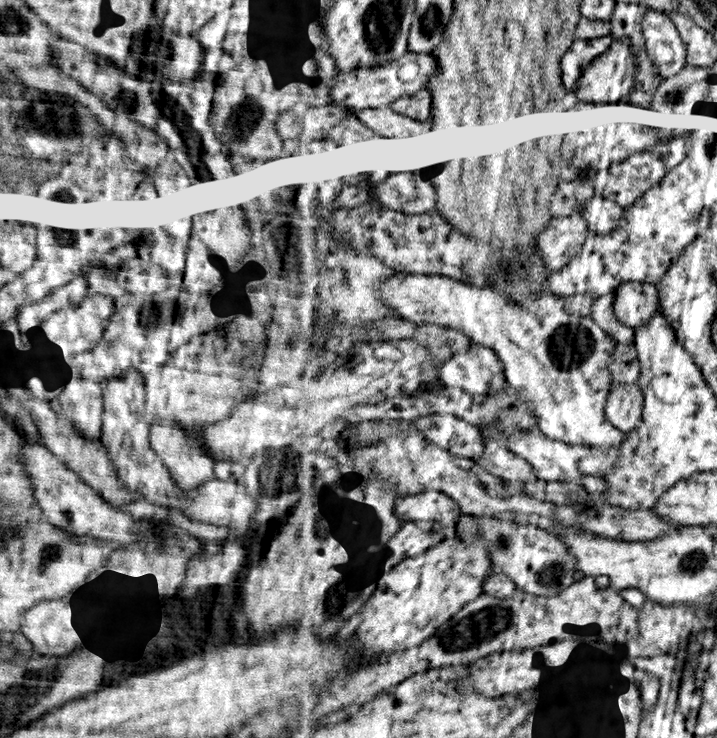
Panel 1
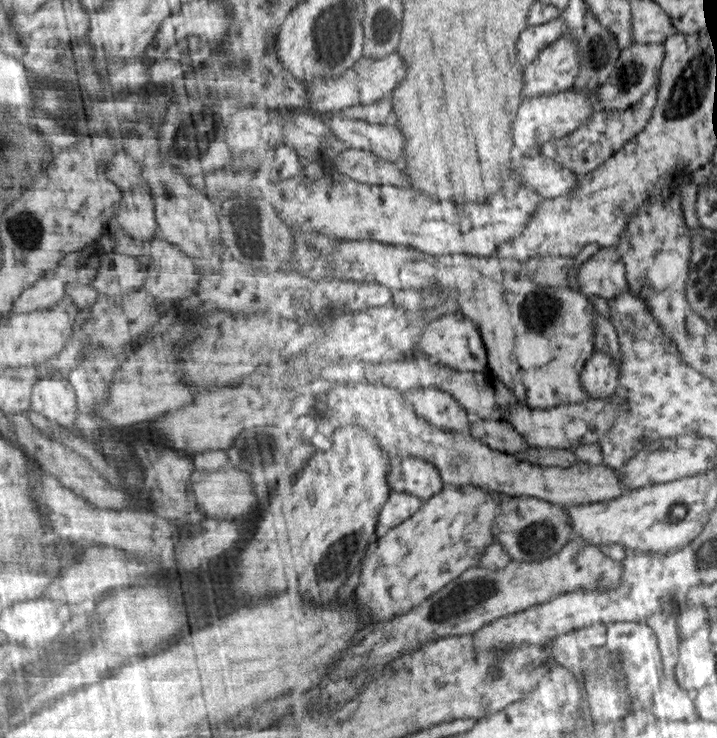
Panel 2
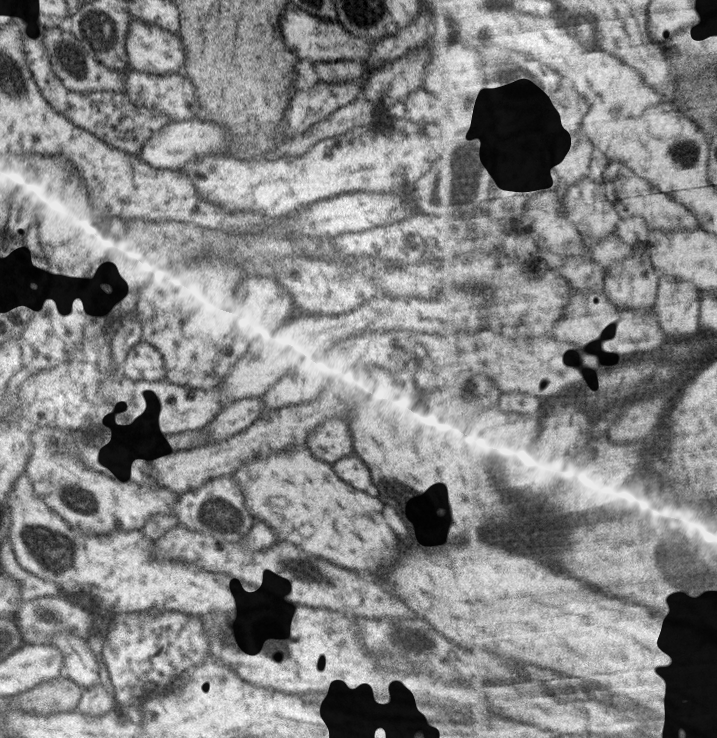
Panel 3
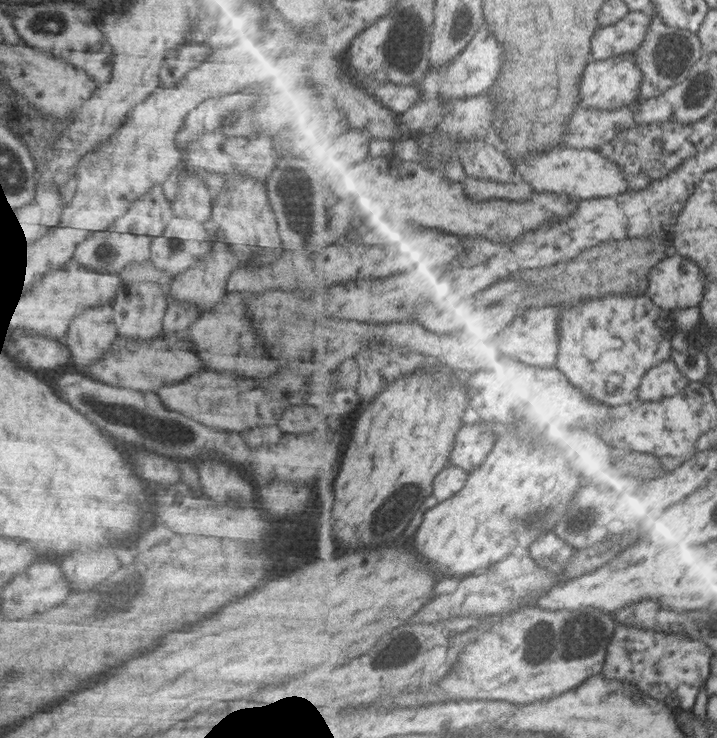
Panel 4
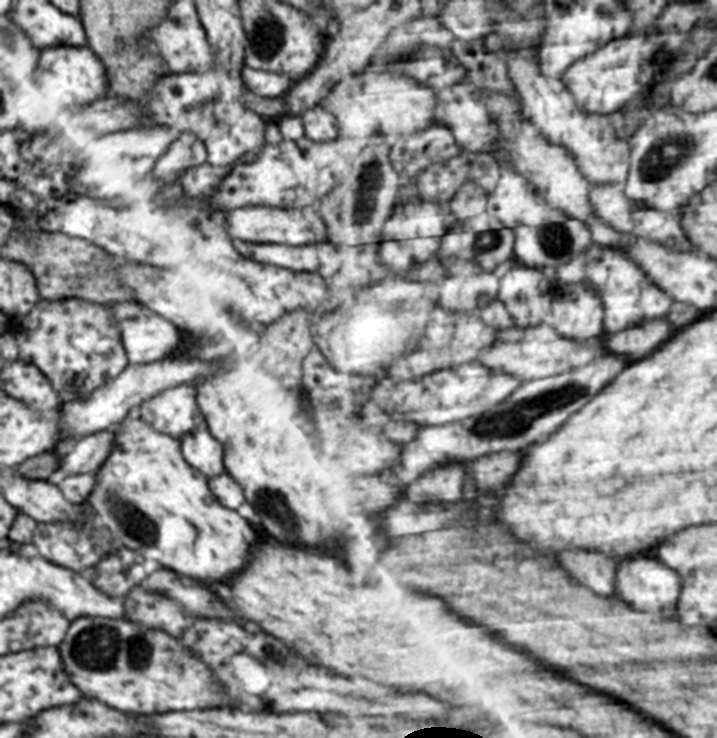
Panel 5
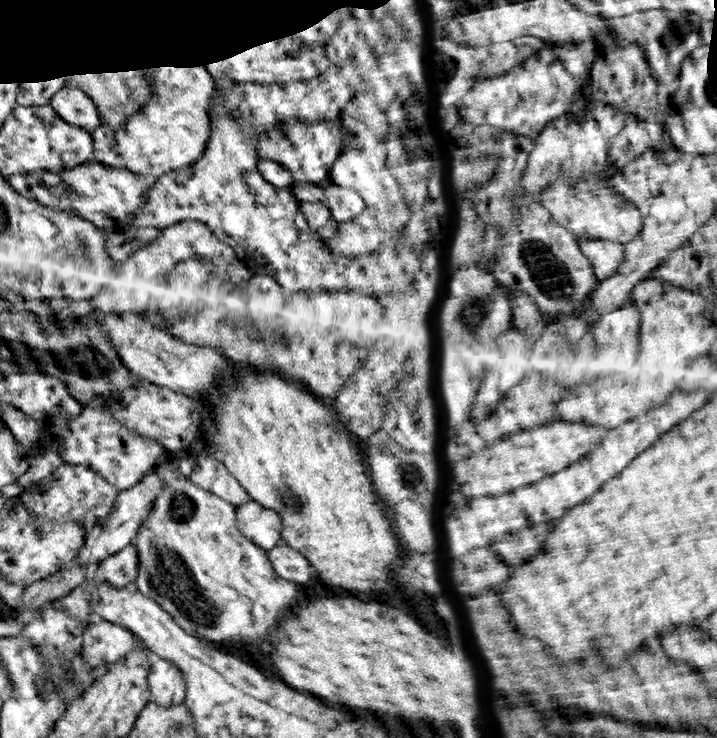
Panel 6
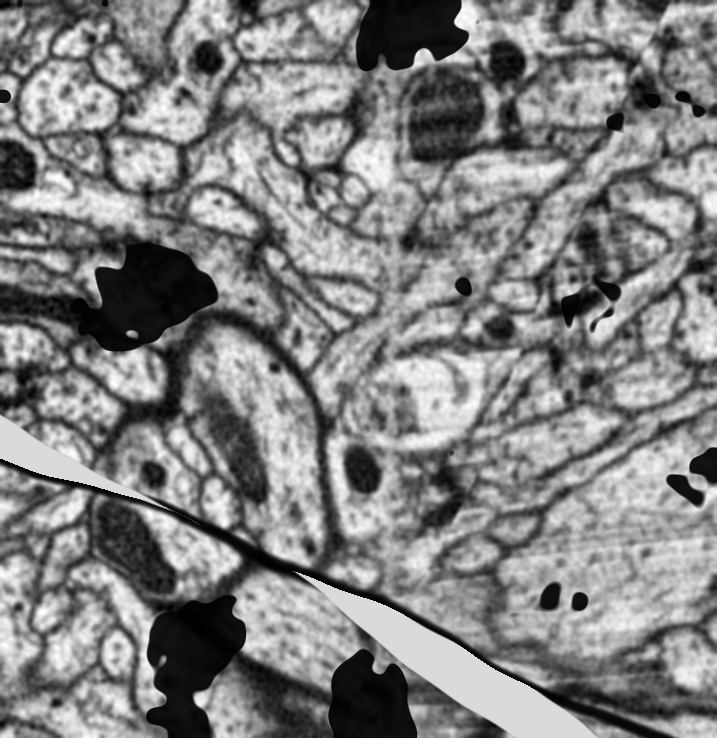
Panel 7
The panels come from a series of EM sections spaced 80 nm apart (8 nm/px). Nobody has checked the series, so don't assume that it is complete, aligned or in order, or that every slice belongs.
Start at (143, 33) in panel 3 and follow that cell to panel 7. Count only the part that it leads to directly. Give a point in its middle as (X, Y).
(144, 165)

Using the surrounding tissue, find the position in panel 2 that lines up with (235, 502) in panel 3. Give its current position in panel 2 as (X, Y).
(525, 525)

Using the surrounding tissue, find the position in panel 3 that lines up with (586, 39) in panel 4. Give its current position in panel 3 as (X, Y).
(180, 11)

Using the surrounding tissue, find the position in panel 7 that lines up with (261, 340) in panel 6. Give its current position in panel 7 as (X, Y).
(251, 309)

